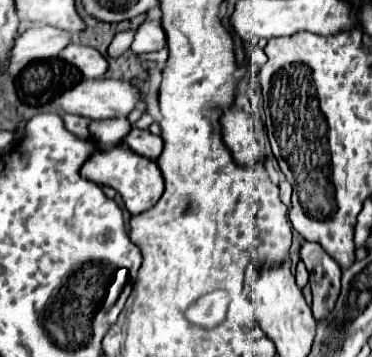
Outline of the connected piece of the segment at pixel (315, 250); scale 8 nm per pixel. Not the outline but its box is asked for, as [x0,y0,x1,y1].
[300,243,340,317]

